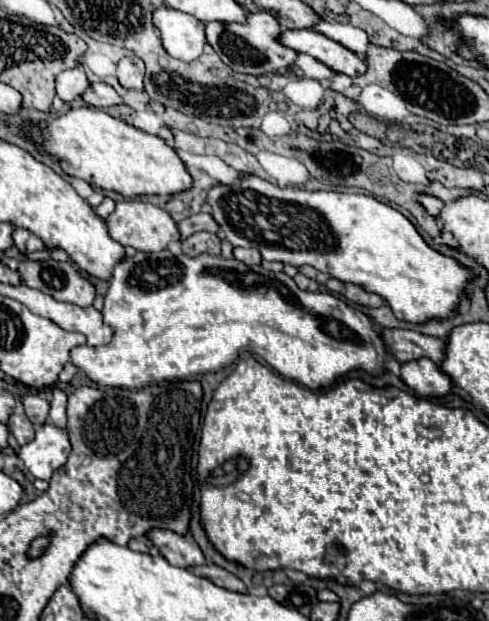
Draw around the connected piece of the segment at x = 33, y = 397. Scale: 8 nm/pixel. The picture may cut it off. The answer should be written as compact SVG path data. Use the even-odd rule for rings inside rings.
M27 394L27 396L23 396L23 408L33 426L45 424L47 414L49 414L49 402L45 398L41 398L37 394Z

